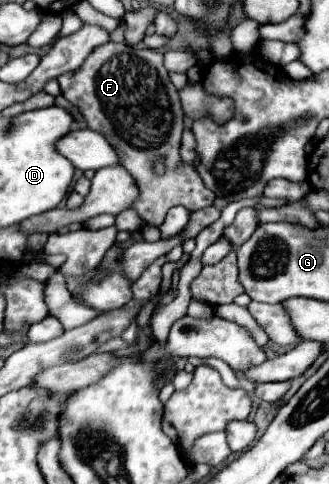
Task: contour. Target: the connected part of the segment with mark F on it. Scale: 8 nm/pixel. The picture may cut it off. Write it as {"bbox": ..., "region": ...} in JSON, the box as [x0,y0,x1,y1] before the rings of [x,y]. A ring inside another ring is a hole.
{"bbox":[57,42,215,226],"region":[[[105,42],[97,46],[85,62],[73,70],[65,72],[57,78],[63,96],[79,108],[83,114],[87,126],[107,138],[107,142],[119,152],[121,166],[127,168],[127,172],[137,180],[139,184],[139,200],[135,200],[133,208],[139,212],[139,216],[153,226],[161,226],[165,220],[165,214],[173,206],[185,206],[189,210],[195,210],[195,202],[207,202],[207,206],[213,204],[215,194],[203,184],[199,174],[195,172],[195,166],[185,164],[179,158],[179,146],[181,146],[181,132],[183,132],[183,110],[179,102],[179,94],[175,92],[175,86],[169,80],[169,72],[163,66],[163,58],[135,58],[131,56],[129,48],[119,48],[117,42]],[[157,160],[163,160],[165,172],[155,174],[153,166]]]}

